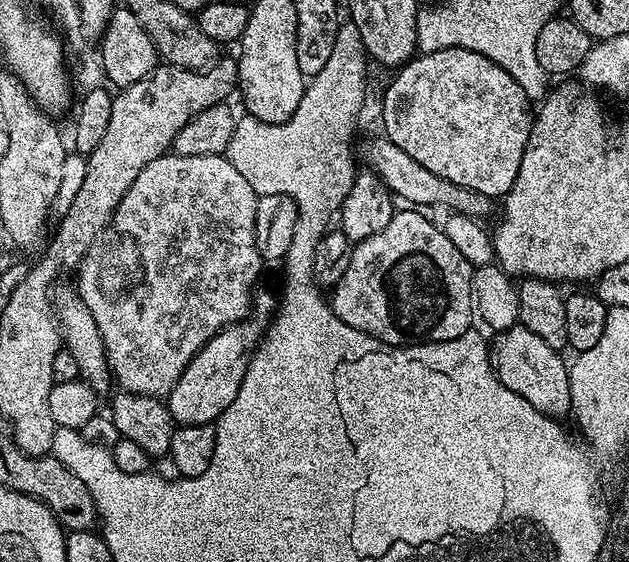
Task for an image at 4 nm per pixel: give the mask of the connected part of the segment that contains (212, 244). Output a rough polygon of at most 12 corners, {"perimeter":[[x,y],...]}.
{"perimeter":[[154,159],[74,281],[125,393],[249,316],[256,195]]}

